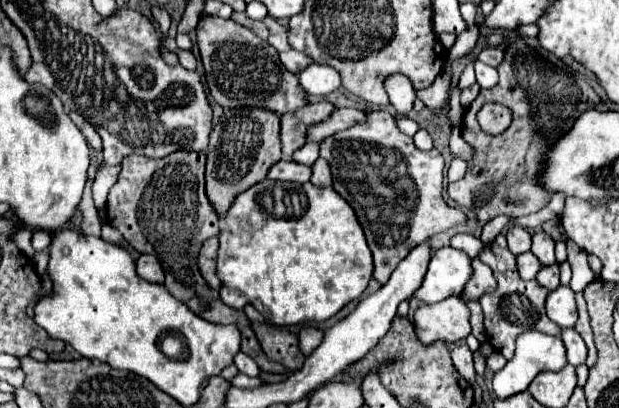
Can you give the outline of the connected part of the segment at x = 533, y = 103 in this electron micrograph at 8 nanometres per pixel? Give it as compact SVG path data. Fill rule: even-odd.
M521 36L507 40L503 54L503 62L497 68L499 82L489 90L481 90L463 116L461 136L473 148L473 158L467 160L467 174L463 180L447 186L449 198L461 206L473 208L481 226L499 214L519 218L545 206L553 194L535 184L543 154L573 126L581 112L599 102L597 92L585 76L557 68L533 50ZM485 102L499 102L513 110L513 122L503 134L493 136L481 130L475 114Z

